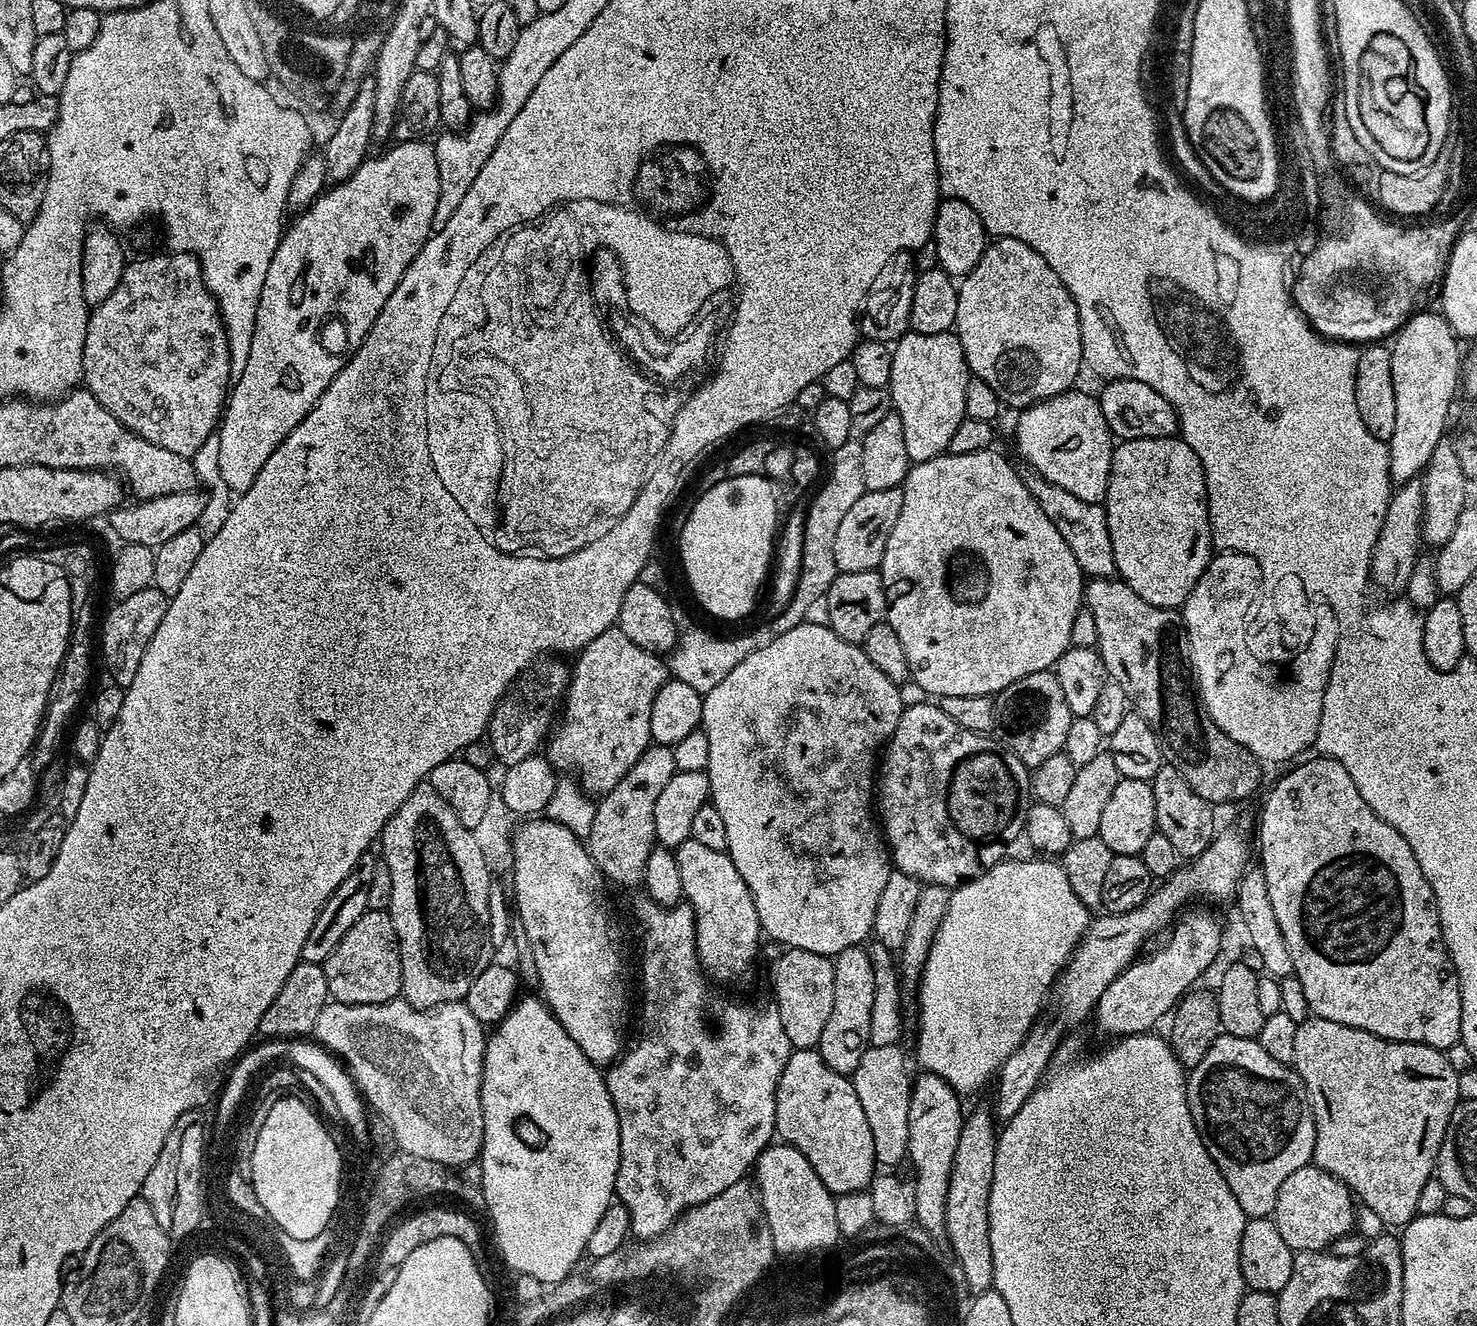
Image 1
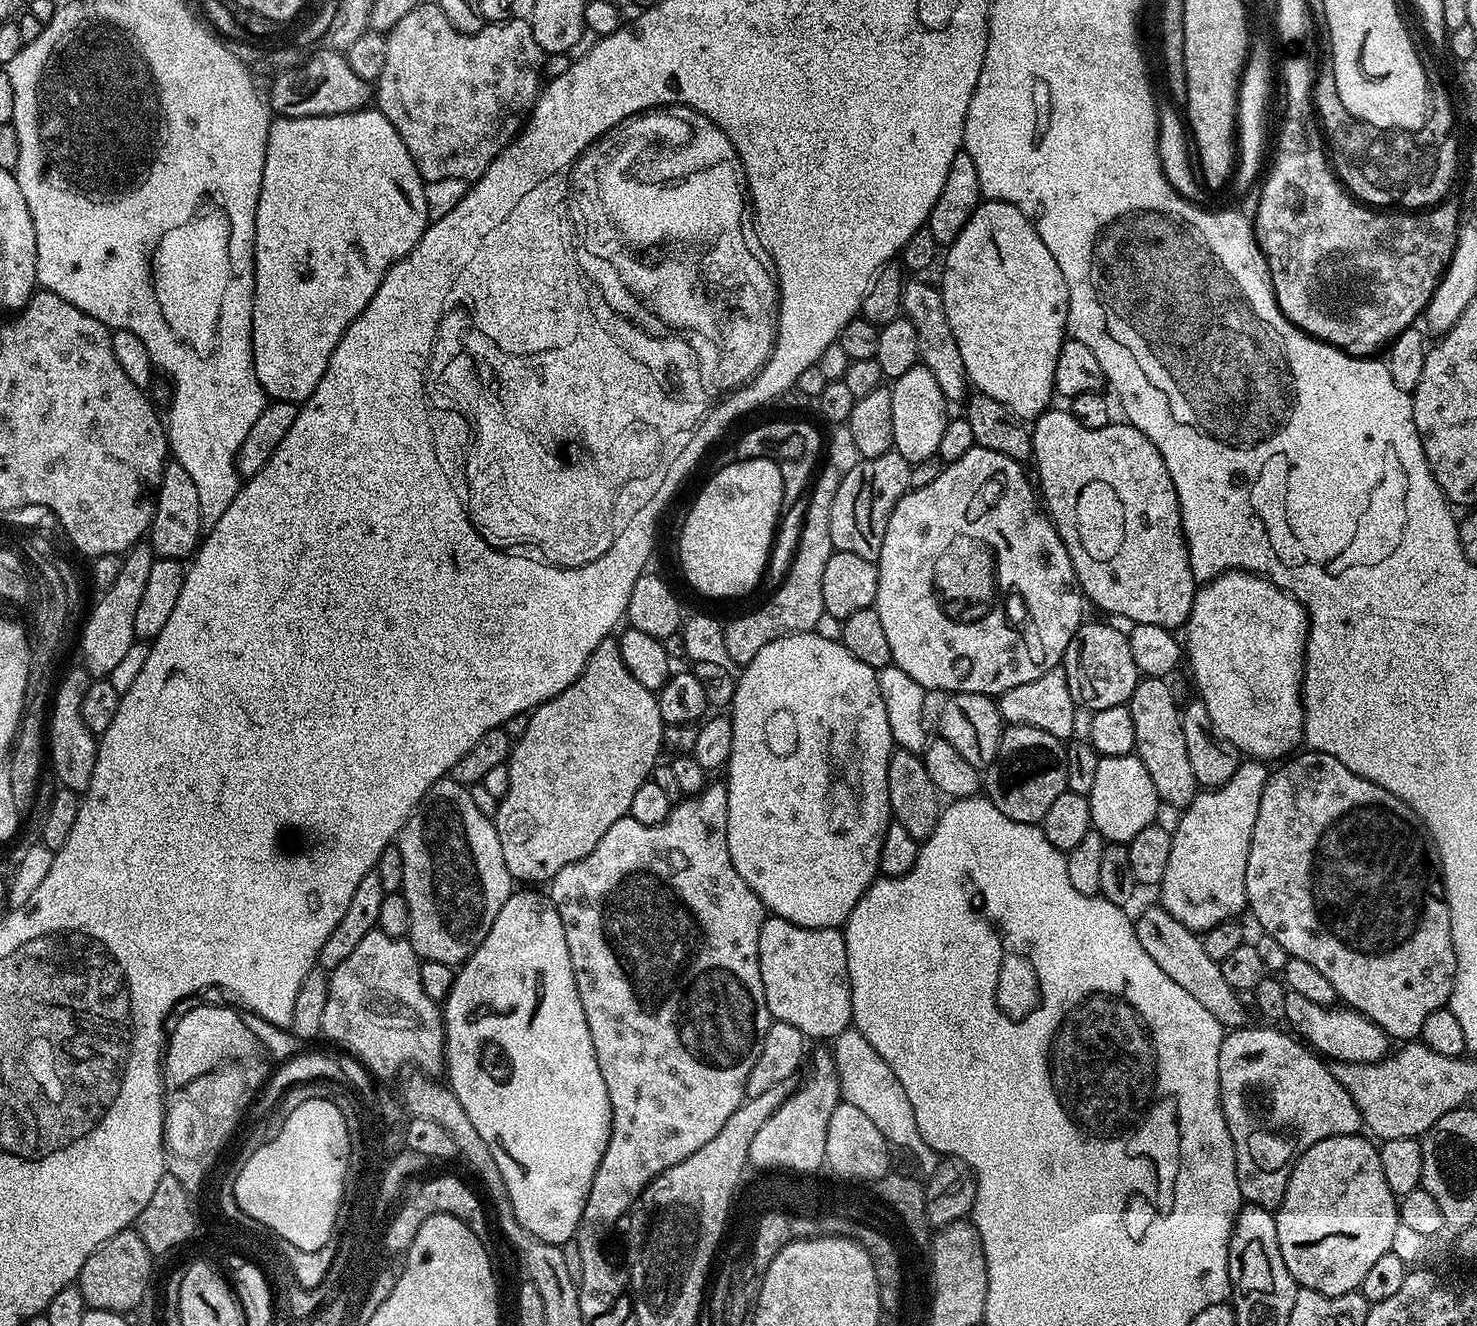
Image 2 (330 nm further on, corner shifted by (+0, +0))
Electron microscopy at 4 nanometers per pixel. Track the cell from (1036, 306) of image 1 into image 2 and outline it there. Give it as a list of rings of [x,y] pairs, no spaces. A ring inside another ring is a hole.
[[[984,200],[974,210],[974,214],[970,214],[970,218],[966,222],[966,226],[962,226],[958,238],[954,238],[954,242],[947,245],[942,256],[942,264],[943,260],[944,277],[938,280],[938,287],[942,294],[946,318],[950,322],[950,330],[954,330],[954,342],[958,342],[958,351],[962,353],[962,362],[966,362],[969,385],[975,391],[986,394],[990,398],[996,399],[997,402],[1002,402],[1002,406],[1009,408],[1021,420],[1035,421],[1036,417],[1049,411],[1051,404],[1048,403],[1051,402],[1052,396],[1054,397],[1056,392],[1054,366],[1058,366],[1058,350],[1064,345],[1068,326],[1068,287],[1066,278],[1062,278],[1062,270],[1058,270],[1058,262],[1054,262],[1054,254],[1050,254],[1050,250],[1046,250],[1046,242],[1042,242],[1042,238],[1038,238],[1038,230],[1034,230],[1034,226],[1028,221],[1026,214],[1022,214],[1022,210],[1018,210],[1018,206],[1010,206],[1010,202],[1001,200]]]

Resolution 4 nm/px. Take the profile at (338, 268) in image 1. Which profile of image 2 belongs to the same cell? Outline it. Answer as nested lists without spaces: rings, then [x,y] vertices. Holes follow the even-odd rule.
[[[361,110],[334,114],[333,116],[282,116],[273,119],[268,126],[266,142],[266,162],[262,170],[262,190],[258,194],[258,210],[256,211],[256,285],[254,286],[254,302],[252,303],[252,361],[258,382],[264,388],[264,395],[277,400],[289,400],[299,405],[310,398],[322,378],[326,374],[326,366],[330,362],[330,354],[338,346],[342,334],[366,310],[370,298],[378,290],[382,278],[399,262],[422,238],[430,223],[426,210],[425,180],[420,177],[414,166],[414,158],[410,158],[410,150],[402,142],[398,130],[390,126],[390,122],[378,110]]]

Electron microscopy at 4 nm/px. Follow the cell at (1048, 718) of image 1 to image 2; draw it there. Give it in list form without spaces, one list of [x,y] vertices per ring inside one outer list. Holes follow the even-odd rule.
[[[1007,725],[1001,731],[996,757],[983,773],[982,788],[989,802],[998,806],[1006,818],[1039,825],[1058,794],[1068,791],[1065,741],[1034,726]]]

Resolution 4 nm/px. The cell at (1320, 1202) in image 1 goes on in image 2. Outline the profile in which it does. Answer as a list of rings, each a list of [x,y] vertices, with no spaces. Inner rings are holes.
[[[1363,1135],[1355,1136],[1331,1136],[1322,1142],[1314,1142],[1310,1150],[1306,1150],[1298,1158],[1294,1170],[1290,1174],[1290,1182],[1286,1182],[1286,1194],[1282,1198],[1279,1208],[1275,1209],[1276,1229],[1278,1230],[1278,1250],[1282,1250],[1282,1262],[1286,1262],[1286,1270],[1295,1278],[1300,1288],[1309,1288],[1318,1294],[1327,1296],[1341,1296],[1347,1292],[1355,1292],[1361,1287],[1360,1283],[1376,1268],[1376,1263],[1392,1251],[1394,1234],[1400,1229],[1400,1209],[1398,1198],[1386,1186],[1386,1174],[1382,1174],[1382,1162],[1380,1161],[1379,1147],[1371,1139],[1363,1140]]]

